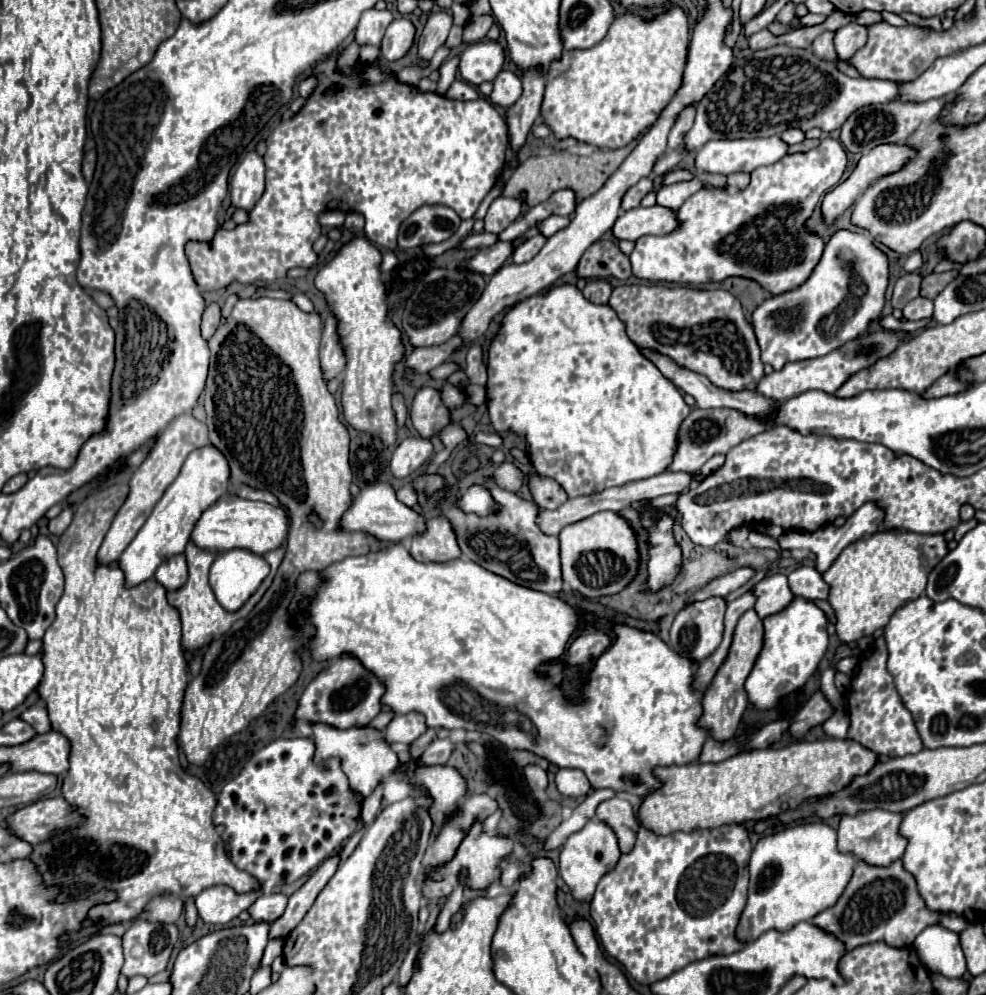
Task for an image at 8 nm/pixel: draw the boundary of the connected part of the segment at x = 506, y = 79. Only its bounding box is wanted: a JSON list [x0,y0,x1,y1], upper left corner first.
[490,70,522,108]

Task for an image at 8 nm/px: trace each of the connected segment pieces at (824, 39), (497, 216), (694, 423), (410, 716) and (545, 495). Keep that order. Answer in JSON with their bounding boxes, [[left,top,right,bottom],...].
[[812,31,838,62],[484,196,522,234],[670,408,768,472],[384,712,428,744],[530,474,568,510]]

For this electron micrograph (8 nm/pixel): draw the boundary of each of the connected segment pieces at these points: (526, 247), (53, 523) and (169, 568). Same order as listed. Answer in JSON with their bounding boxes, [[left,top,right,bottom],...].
[[512,234,546,264],[48,506,72,536],[154,554,188,592]]

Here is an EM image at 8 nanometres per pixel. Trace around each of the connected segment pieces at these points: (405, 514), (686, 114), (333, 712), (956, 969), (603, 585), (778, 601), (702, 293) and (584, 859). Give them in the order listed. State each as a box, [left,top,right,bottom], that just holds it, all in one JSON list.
[[340,484,426,542],[668,106,696,148],[294,658,384,728],[914,924,966,978],[558,512,638,598],[752,574,794,618],[608,284,764,390],[558,818,620,902]]

